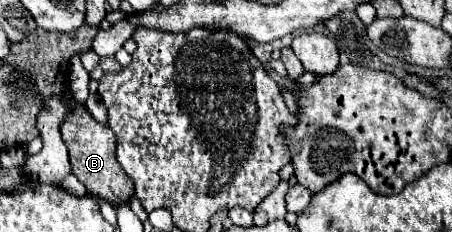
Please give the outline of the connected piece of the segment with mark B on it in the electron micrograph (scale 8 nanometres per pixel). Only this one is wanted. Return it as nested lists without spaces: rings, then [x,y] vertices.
[[[76,103],[72,111],[66,115],[62,127],[62,141],[68,147],[70,153],[70,163],[72,163],[72,173],[78,177],[80,183],[84,183],[90,195],[96,195],[100,199],[106,199],[110,205],[118,207],[122,203],[128,203],[130,197],[134,195],[134,185],[126,177],[126,173],[116,165],[116,137],[114,133],[92,119],[88,109],[82,103]]]

